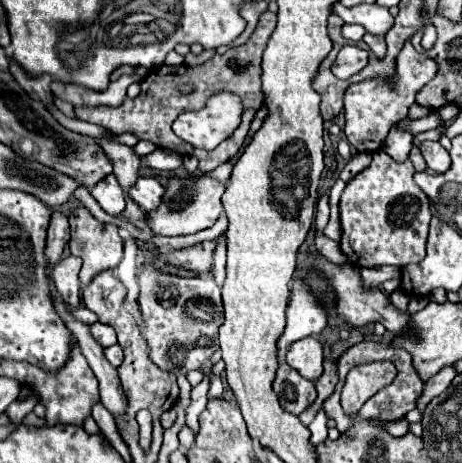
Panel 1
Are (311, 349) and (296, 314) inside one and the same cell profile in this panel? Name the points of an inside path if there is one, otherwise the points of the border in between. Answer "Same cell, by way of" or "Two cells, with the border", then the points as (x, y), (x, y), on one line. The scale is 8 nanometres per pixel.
Two cells, with the border (285, 361), (287, 349), (293, 343), (295, 343), (295, 341), (299, 341), (299, 339), (304, 339), (308, 336), (319, 337)

